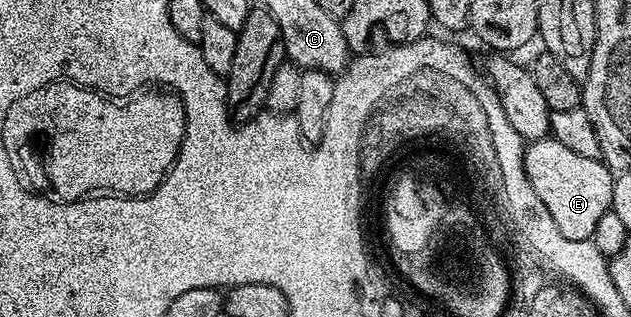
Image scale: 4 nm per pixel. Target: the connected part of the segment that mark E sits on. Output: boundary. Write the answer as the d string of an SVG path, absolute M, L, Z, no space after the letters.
M553 138L535 140L525 145L524 170L540 202L548 206L548 214L552 214L552 222L556 222L560 234L564 234L564 238L589 241L596 230L596 222L600 222L600 218L610 211L615 173L602 160L575 154Z

